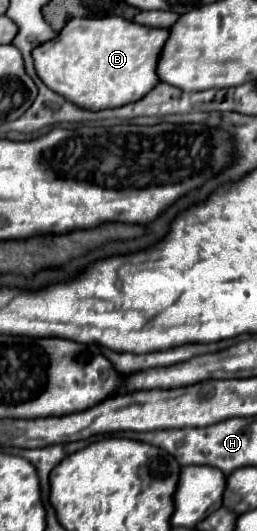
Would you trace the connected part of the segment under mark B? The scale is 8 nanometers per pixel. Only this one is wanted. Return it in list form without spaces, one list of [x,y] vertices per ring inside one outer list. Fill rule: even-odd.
[[[120,16],[72,18],[58,38],[34,50],[34,66],[40,80],[68,102],[104,110],[118,108],[146,96],[158,82],[158,56],[170,36],[170,28],[146,28]]]

